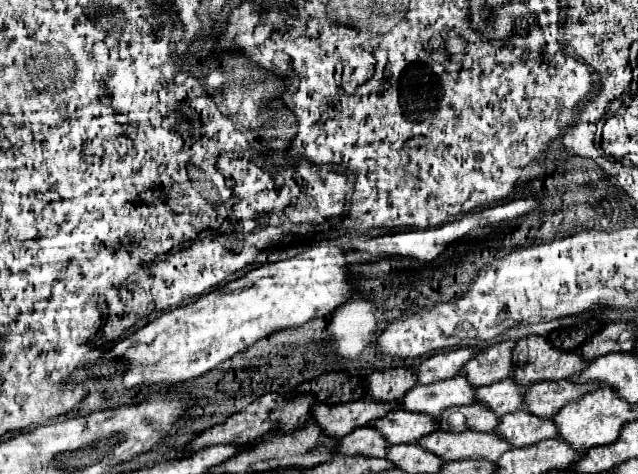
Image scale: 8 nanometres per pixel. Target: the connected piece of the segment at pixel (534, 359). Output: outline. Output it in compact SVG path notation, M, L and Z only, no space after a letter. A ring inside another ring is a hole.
M526 336L514 348L514 380L522 386L582 374L592 362L578 352L554 348L544 336Z

